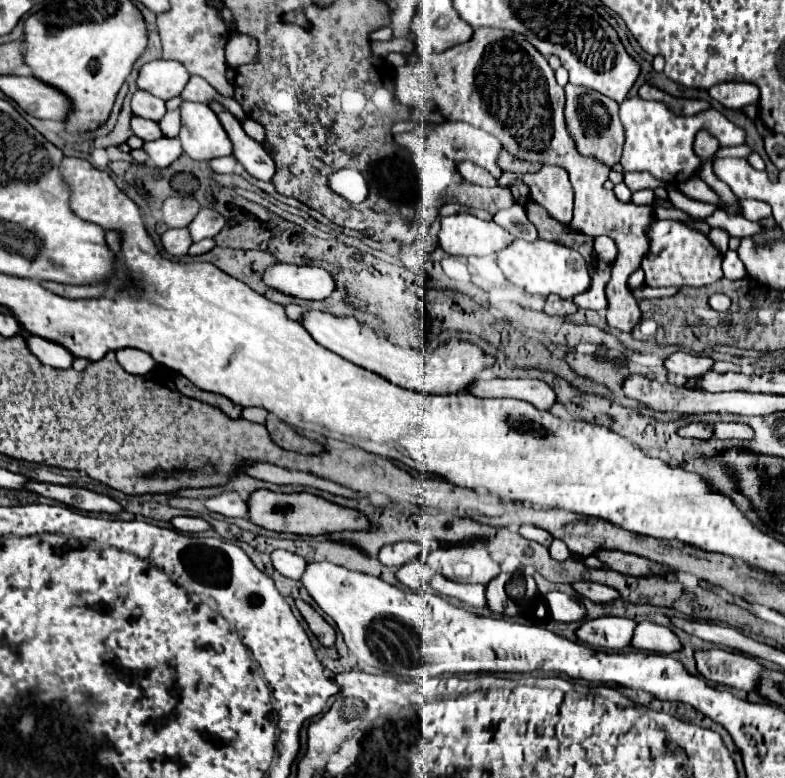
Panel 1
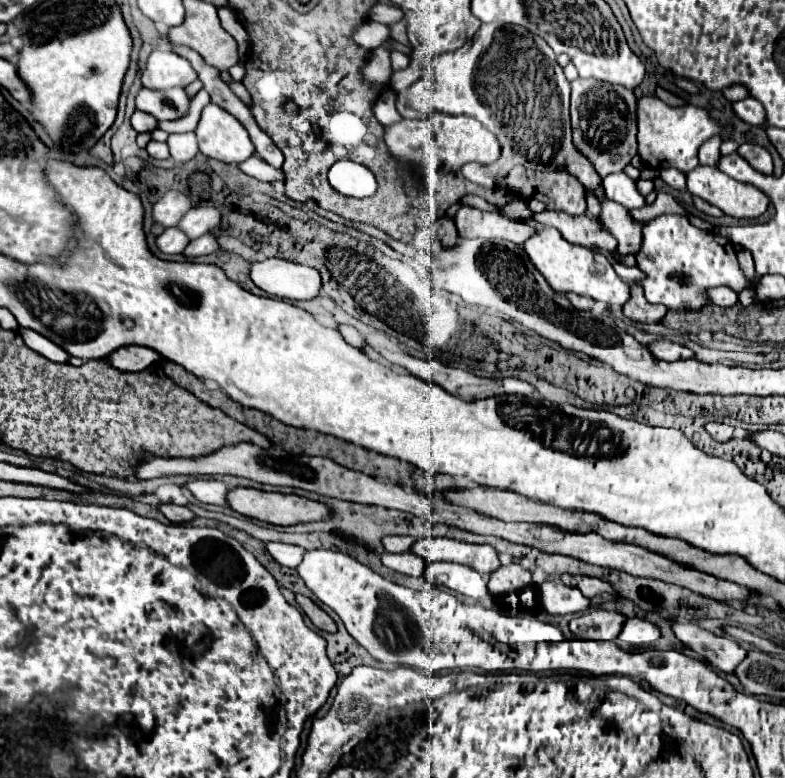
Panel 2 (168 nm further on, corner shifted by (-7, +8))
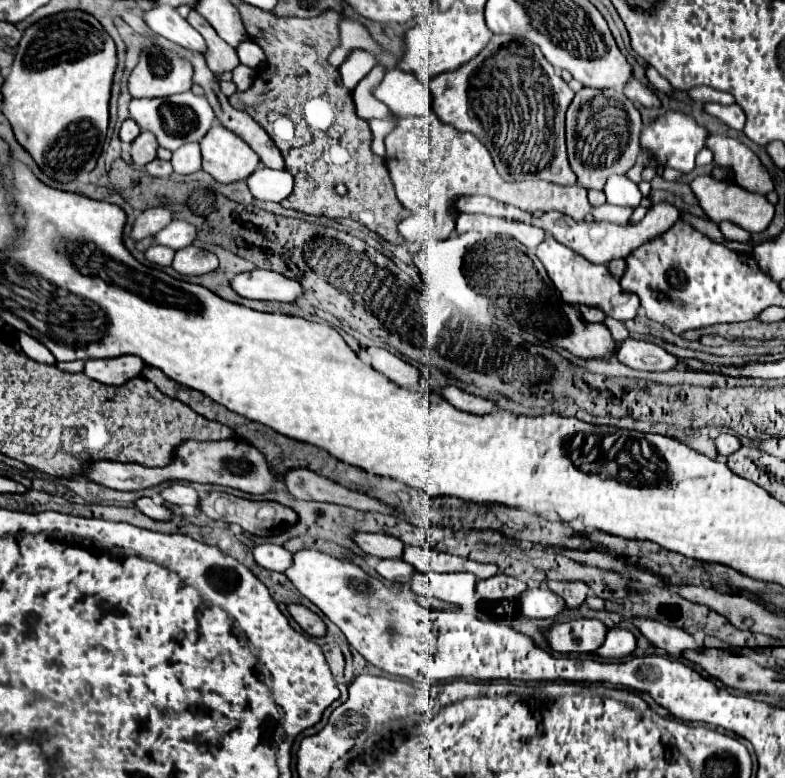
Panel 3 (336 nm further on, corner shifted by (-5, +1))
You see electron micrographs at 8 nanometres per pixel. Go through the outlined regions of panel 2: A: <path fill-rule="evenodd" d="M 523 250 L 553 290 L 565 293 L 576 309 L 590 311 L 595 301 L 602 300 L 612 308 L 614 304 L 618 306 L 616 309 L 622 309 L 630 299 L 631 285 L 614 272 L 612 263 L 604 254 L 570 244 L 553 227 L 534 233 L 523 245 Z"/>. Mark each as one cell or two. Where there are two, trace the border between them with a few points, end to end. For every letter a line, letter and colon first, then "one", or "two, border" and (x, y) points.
A: two, border (565, 293), (572, 292), (588, 295), (594, 301)

